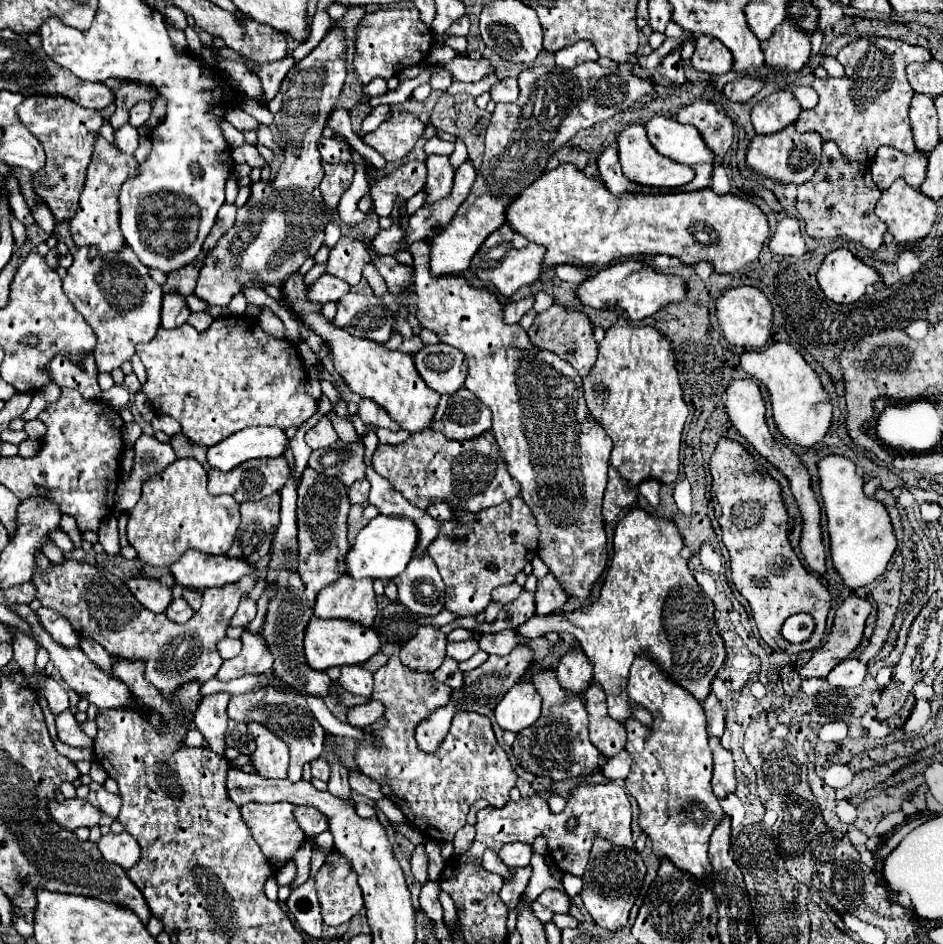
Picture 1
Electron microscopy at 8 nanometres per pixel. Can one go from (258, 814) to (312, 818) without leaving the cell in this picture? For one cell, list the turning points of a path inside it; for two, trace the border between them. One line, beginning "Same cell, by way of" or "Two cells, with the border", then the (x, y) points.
Two cells, with the border (296, 806), (296, 810), (294, 811), (293, 816), (296, 818), (297, 824), (300, 825), (300, 827), (305, 831), (305, 836), (307, 836), (308, 839)

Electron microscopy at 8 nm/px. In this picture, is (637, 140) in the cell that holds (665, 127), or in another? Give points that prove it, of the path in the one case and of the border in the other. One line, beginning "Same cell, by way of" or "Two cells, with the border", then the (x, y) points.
Two cells, with the border (645, 125), (648, 139), (658, 153), (662, 153), (663, 156), (671, 157), (674, 161), (693, 168), (695, 176), (686, 185)

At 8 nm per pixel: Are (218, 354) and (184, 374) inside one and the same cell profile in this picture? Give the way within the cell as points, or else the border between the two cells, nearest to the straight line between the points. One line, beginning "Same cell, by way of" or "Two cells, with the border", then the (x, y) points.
Same cell, by way of (193, 365)

